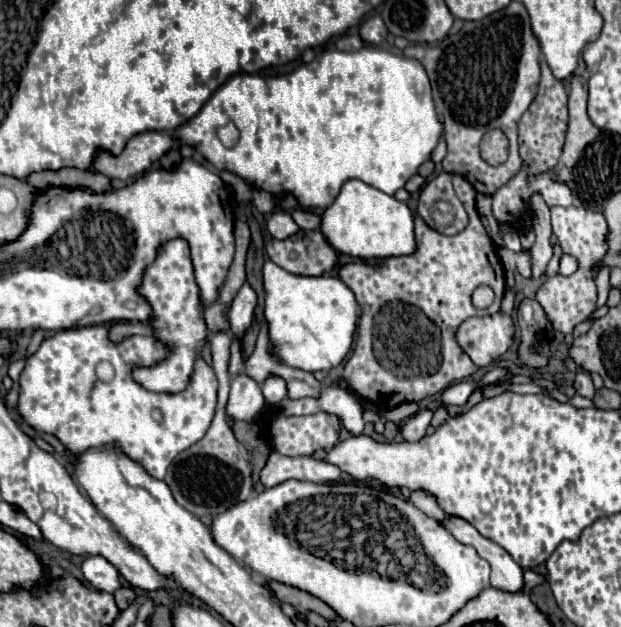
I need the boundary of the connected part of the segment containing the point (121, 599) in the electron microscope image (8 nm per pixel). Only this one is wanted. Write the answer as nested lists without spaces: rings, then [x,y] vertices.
[[[118,588],[116,592],[114,592],[114,598],[116,598],[116,604],[118,604],[118,608],[120,610],[124,610],[134,598],[136,598],[136,592],[134,592],[134,588]]]

